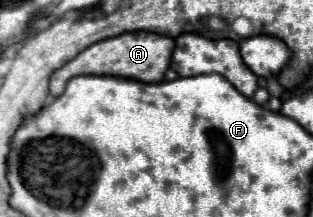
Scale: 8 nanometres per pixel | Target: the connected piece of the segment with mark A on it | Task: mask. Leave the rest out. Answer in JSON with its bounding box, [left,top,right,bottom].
[50,31,174,97]

